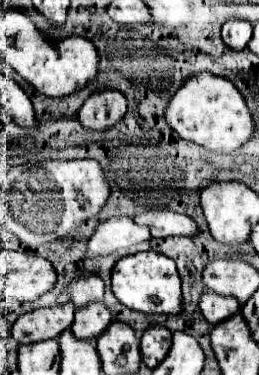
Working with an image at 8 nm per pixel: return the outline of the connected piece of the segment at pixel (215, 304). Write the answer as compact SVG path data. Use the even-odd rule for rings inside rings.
M205 291L199 299L199 309L211 325L217 325L217 323L229 319L233 313L237 313L239 303L231 297L223 297L223 295L217 295L213 291Z

